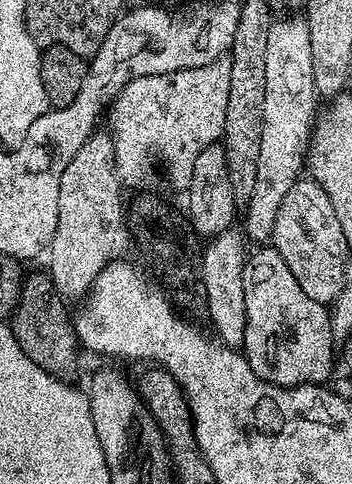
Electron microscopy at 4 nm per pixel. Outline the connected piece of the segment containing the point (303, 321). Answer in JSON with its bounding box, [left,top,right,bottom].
[242,248,334,386]

